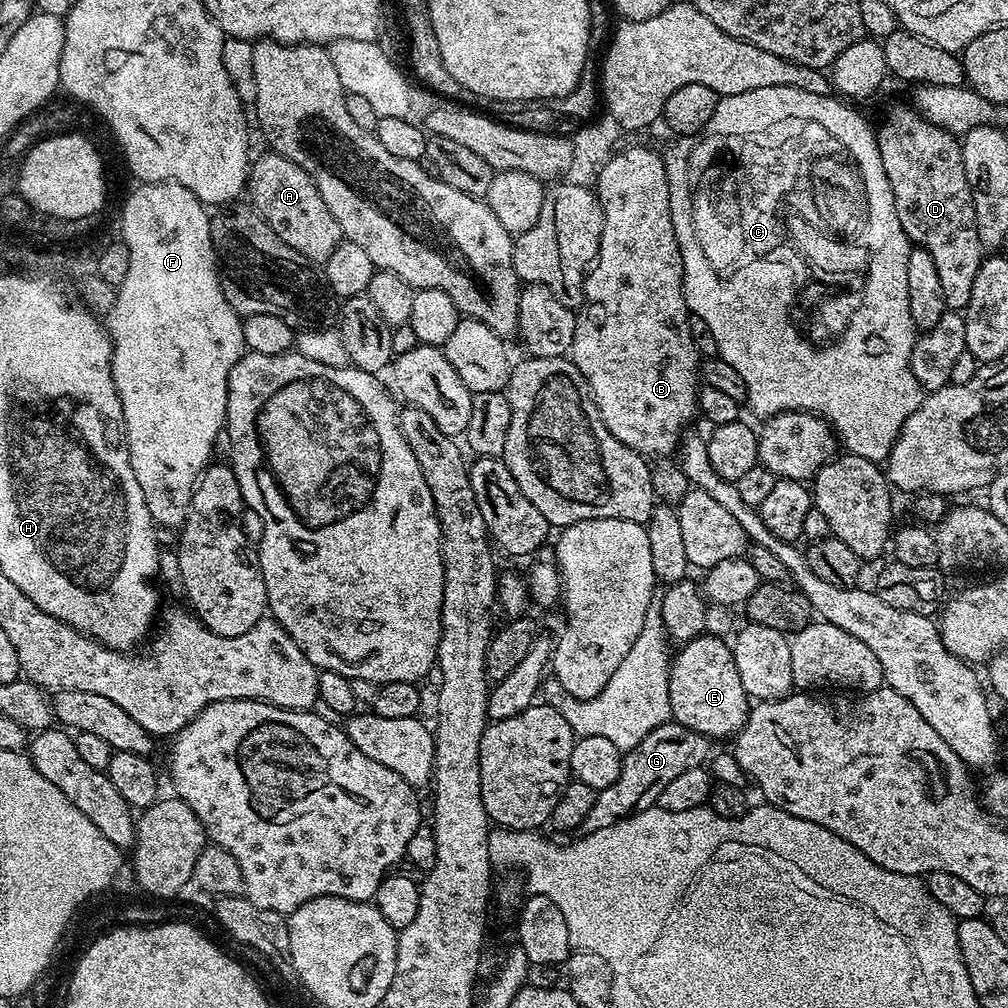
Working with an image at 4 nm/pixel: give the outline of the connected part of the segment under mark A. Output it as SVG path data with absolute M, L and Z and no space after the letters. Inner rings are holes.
M268 150L265 153L265 156L260 156L257 160L255 157L250 164L246 192L247 195L252 195L253 205L251 204L251 207L256 215L268 223L270 230L274 230L274 234L278 234L278 238L282 238L282 242L286 246L290 246L295 252L302 254L305 260L309 262L328 260L330 254L334 254L336 247L342 243L342 233L334 214L330 214L326 202L322 202L322 194L316 189L314 182L306 174L306 170L302 170L302 166L290 162L290 158L280 156L277 152Z

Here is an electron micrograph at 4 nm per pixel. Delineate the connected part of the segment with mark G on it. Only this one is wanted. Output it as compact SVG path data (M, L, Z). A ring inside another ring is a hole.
M675 722L650 730L650 734L646 734L646 738L642 738L642 742L638 742L638 746L631 748L623 757L620 777L610 786L597 791L594 807L590 814L586 814L586 822L582 822L579 831L584 834L597 832L625 816L632 815L645 803L644 795L647 792L652 799L649 801L659 801L662 790L670 786L670 782L678 778L678 774L686 774L686 770L707 765L714 752L712 744L709 737Z

